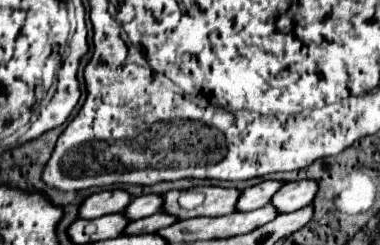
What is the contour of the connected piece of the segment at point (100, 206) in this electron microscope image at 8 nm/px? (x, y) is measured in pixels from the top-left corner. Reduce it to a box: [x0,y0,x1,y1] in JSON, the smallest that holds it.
[78,188,130,220]

